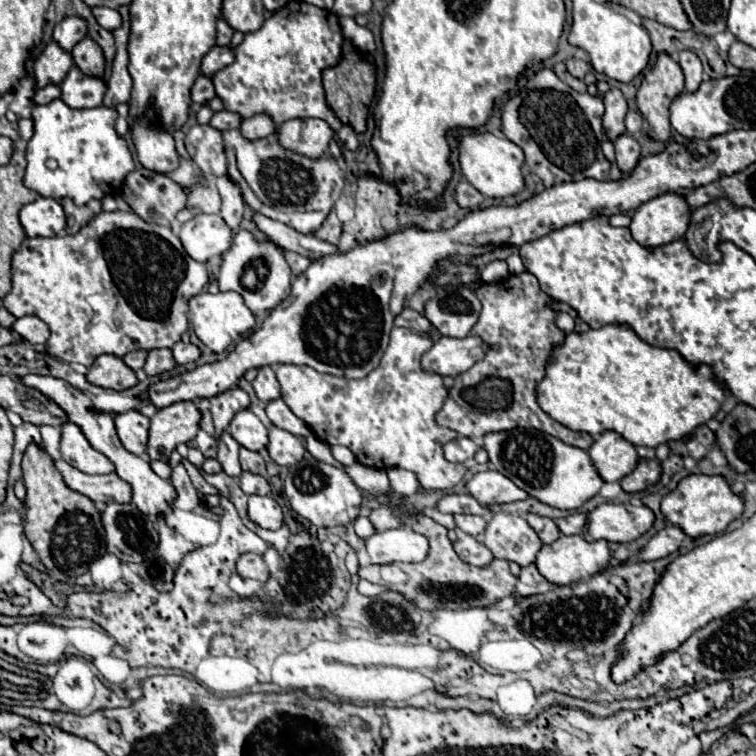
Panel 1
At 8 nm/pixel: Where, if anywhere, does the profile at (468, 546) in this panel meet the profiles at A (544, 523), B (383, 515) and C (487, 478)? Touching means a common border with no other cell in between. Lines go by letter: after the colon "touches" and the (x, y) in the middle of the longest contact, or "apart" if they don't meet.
A: apart
B: touches (466, 562)
C: apart

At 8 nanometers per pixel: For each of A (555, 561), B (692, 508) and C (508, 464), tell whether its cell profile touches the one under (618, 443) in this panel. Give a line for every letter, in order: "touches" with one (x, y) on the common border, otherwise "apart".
A: apart
B: apart
C: touches (595, 467)

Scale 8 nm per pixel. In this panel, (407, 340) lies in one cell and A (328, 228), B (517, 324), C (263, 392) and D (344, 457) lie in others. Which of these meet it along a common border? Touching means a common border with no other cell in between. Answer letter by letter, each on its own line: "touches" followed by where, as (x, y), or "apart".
A: apart
B: touches (441, 425)
C: touches (278, 381)
D: touches (348, 449)

